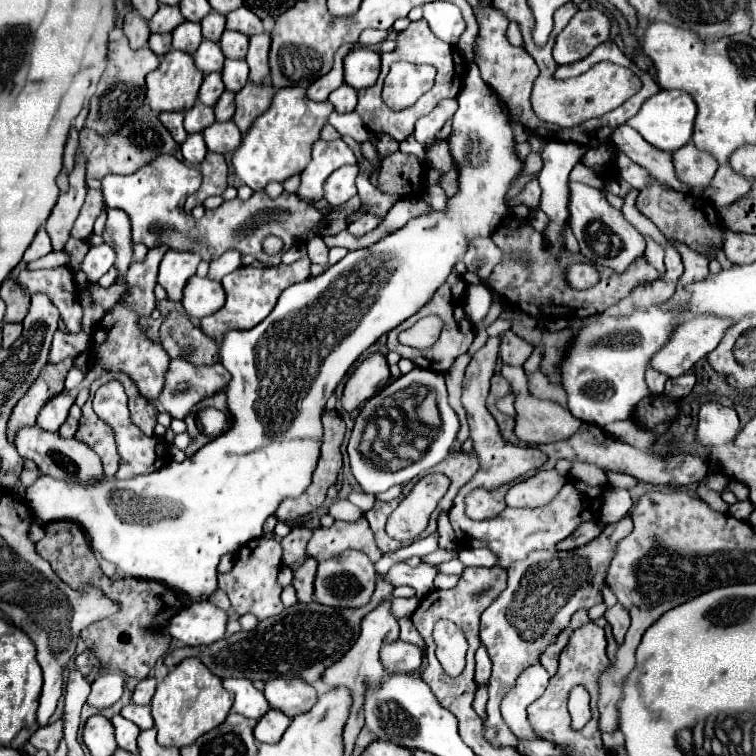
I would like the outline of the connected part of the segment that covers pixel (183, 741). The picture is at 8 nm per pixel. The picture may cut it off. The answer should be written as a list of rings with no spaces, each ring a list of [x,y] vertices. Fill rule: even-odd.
[[[187,658],[177,664],[159,684],[151,700],[151,714],[157,728],[157,742],[161,746],[183,748],[193,744],[205,732],[217,728],[233,706],[231,692],[223,690],[221,678],[211,674],[197,658]]]

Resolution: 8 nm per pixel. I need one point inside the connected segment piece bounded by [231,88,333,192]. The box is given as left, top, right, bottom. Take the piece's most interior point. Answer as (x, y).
(278, 144)

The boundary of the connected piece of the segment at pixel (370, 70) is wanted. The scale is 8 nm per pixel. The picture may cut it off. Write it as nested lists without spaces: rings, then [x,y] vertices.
[[[355,48],[345,56],[345,82],[357,90],[369,88],[379,76],[379,54],[369,48]]]

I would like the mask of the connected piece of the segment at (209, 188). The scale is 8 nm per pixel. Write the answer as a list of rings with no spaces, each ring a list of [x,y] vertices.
[[[209,152],[203,160],[202,184],[199,189],[187,198],[185,202],[185,212],[191,212],[195,206],[201,206],[205,202],[205,198],[215,196],[215,194],[223,194],[227,188],[227,162],[225,156],[221,154],[213,154]]]

